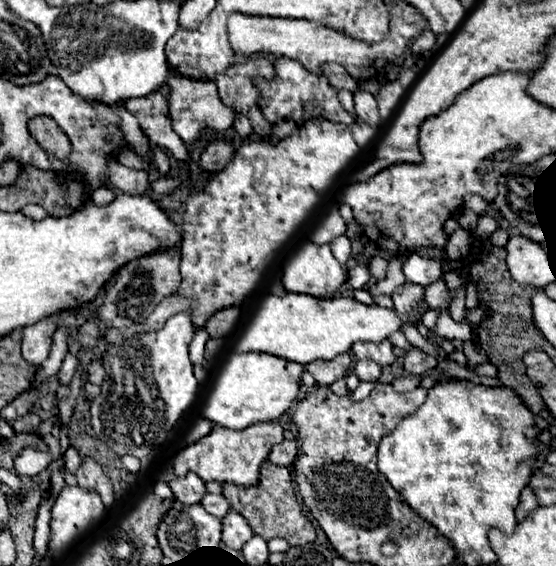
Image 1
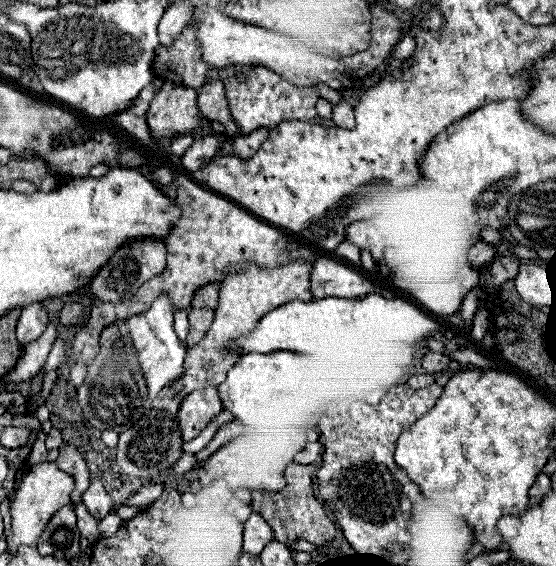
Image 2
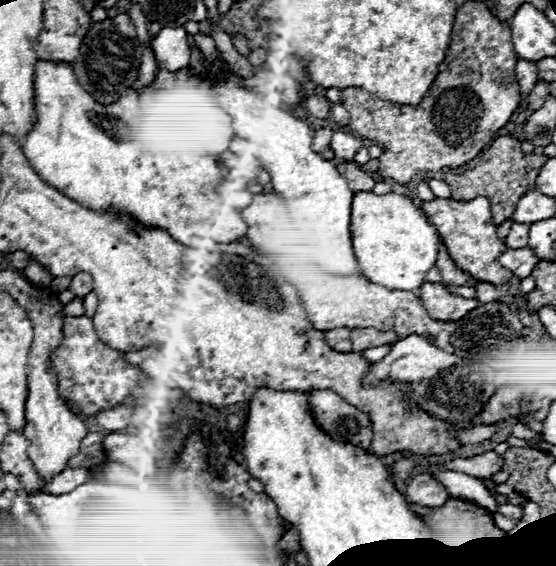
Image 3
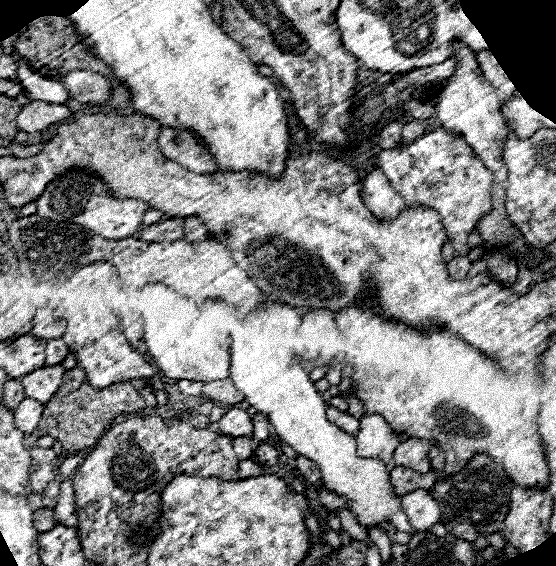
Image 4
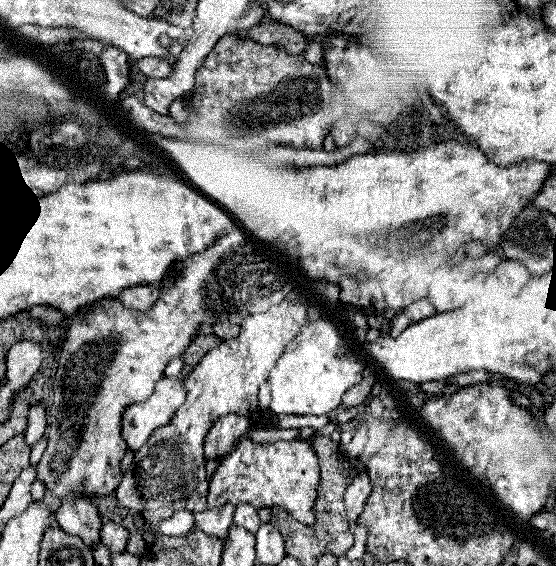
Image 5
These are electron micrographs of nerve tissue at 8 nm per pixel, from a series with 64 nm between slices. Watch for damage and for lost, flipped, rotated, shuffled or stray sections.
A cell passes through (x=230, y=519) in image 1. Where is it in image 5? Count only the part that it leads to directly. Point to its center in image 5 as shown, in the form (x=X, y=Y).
(x=270, y=550)

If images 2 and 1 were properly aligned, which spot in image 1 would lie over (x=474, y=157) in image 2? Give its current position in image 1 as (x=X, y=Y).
(x=466, y=132)

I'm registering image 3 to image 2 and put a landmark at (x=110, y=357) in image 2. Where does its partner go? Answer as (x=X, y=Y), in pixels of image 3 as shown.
(x=424, y=408)

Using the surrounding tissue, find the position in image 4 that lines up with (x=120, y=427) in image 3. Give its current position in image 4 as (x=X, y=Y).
(x=408, y=128)

